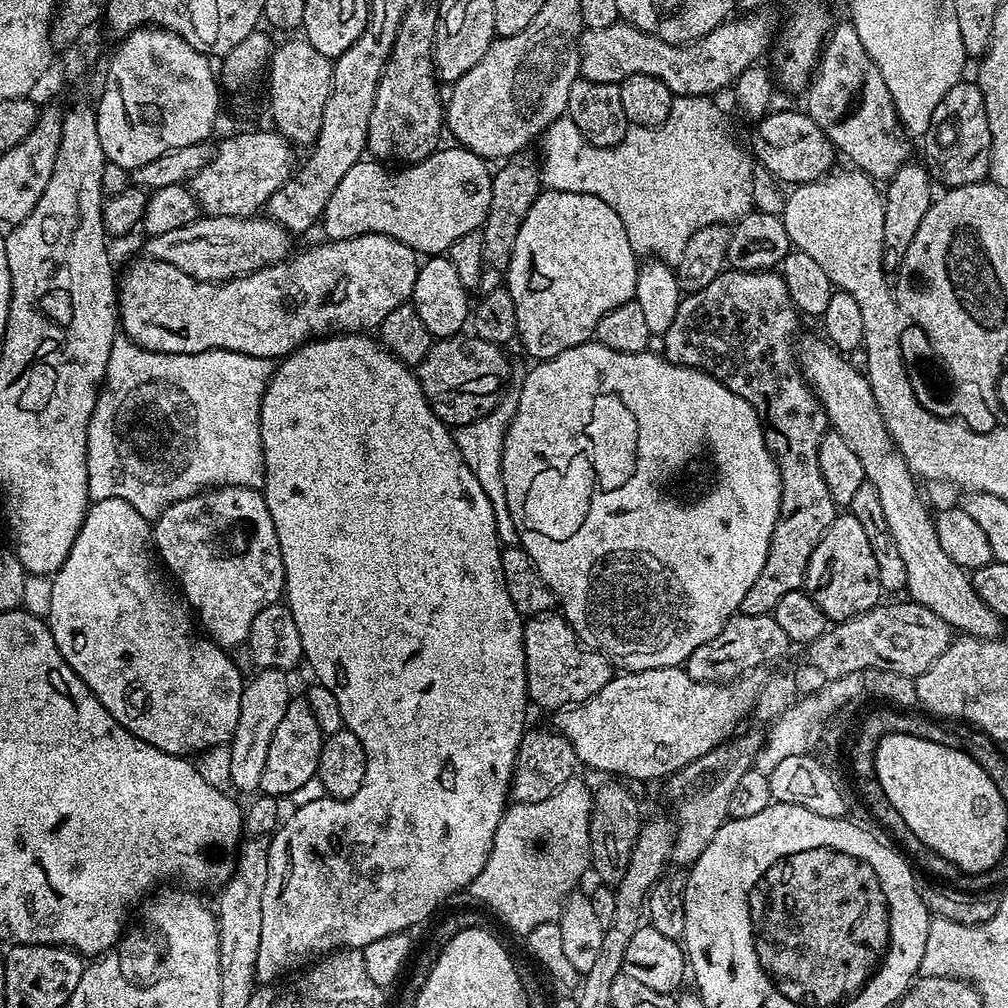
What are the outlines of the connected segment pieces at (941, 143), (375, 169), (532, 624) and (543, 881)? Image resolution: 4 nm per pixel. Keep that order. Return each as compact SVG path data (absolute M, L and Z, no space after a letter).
M958 83L941 98L922 141L924 152L928 155L926 167L937 185L944 184L945 189L950 189L989 179L992 171L992 135L979 83Z
M441 147L420 163L393 168L394 170L376 160L361 160L356 163L343 175L324 207L320 228L327 235L325 237L334 241L364 236L366 233L384 233L410 246L418 254L433 256L447 253L449 246L462 238L463 234L481 229L490 208L493 173L487 161L468 148L451 147Z
M560 614L533 616L524 626L524 653L528 671L528 698L540 708L567 710L585 704L614 675L613 665L603 652L588 648Z
M579 777L567 780L558 791L541 802L509 805L502 822L495 831L491 854L478 878L471 884L469 893L496 913L503 922L520 936L527 936L538 925L555 923L563 912L565 900L579 885L578 880L591 865L589 850L589 818L592 803L591 787Z

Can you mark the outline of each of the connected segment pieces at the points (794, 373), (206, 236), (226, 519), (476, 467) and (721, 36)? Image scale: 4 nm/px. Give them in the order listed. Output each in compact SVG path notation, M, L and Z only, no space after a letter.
M725 270L710 286L681 299L674 320L662 335L664 359L684 368L699 368L754 406L780 472L780 519L770 538L766 566L740 603L745 616L767 616L778 606L778 598L801 591L810 554L838 515L818 462L820 439L830 428L828 416L805 382L799 363L792 362L789 368L784 365L784 360L794 356L791 340L796 319L796 307L779 271Z
M204 216L193 224L170 230L170 234L151 237L147 241L147 255L170 266L178 266L195 280L223 282L237 276L248 276L271 264L287 261L289 233L271 218L245 218L242 216Z
M229 484L174 502L154 521L154 548L163 567L176 575L175 583L199 627L201 624L210 639L225 650L243 645L250 634L250 622L254 622L254 614L277 603L284 596L284 563L278 534L274 530L263 491L255 488Z
M501 402L496 405L496 409L482 418L478 418L469 424L461 424L455 429L456 445L466 462L470 466L470 474L478 478L478 483L482 485L482 490L486 490L486 498L494 506L494 522L496 523L496 533L501 545L516 546L520 539L514 526L514 518L510 518L510 510L506 506L506 486L502 486L502 446L504 445L504 431L508 428L508 423L512 420L513 409Z
M768 10L737 15L719 24L709 36L687 46L659 40L627 22L585 31L582 36L580 76L590 82L619 84L628 76L656 76L677 96L712 96L723 88L731 89L742 70L753 67L756 60L777 39L778 23Z

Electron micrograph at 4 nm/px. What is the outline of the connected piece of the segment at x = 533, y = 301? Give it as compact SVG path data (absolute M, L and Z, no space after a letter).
M541 191L522 222L522 230L518 230L518 242L514 242L510 266L506 273L506 287L508 293L514 298L514 306L518 314L519 343L524 343L525 350L533 356L531 359L536 362L554 358L558 354L562 354L562 350L570 350L579 344L589 343L593 339L598 322L602 322L602 318L606 314L610 314L615 308L636 299L636 283L639 272L637 254L630 246L630 238L626 238L626 226L622 226L622 218L618 218L618 214L614 210L610 210L610 206L606 206L606 202L602 202L602 198L581 192Z

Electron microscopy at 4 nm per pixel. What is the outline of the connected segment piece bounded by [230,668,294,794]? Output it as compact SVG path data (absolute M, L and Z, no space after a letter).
M261 668L251 679L242 690L238 726L230 741L231 787L247 794L259 789L262 770L266 766L266 753L270 750L270 738L274 738L274 730L278 730L278 722L282 722L282 714L286 714L286 706L294 696L294 692L288 689L289 677L277 668Z

